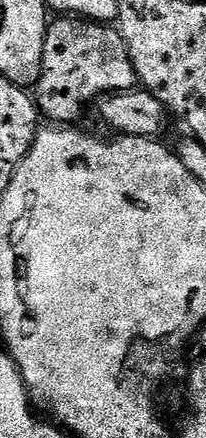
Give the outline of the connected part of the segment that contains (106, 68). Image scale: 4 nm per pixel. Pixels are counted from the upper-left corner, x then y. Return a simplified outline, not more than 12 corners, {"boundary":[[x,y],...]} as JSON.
{"boundary":[[50,23],[35,103],[76,125],[85,100],[137,83],[116,27]]}

